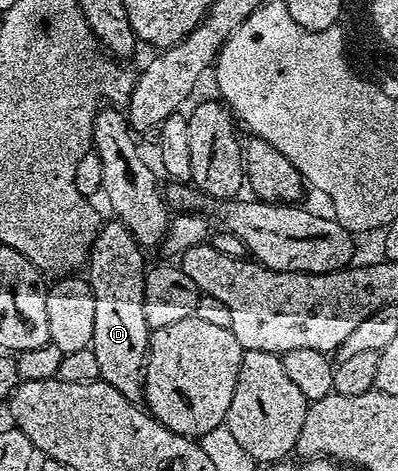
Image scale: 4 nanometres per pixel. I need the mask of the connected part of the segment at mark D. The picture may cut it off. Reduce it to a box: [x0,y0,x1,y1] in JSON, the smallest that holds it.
[88,220,151,402]

